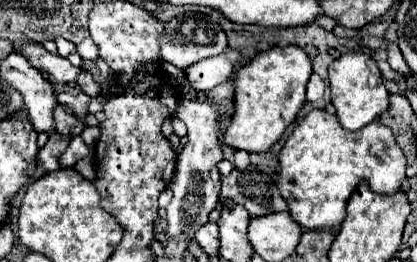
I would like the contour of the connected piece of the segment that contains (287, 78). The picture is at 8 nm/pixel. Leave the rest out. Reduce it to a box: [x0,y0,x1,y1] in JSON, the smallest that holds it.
[223,47,311,153]

